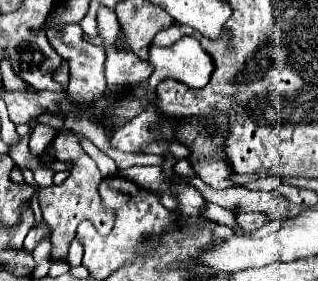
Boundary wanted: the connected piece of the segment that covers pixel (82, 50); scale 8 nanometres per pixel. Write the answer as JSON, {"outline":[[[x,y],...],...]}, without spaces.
{"outline":[[[69,23],[69,25],[51,25],[49,29],[45,29],[47,39],[51,43],[51,47],[69,61],[69,85],[67,93],[70,100],[77,104],[78,108],[82,108],[88,103],[100,98],[106,91],[106,79],[103,77],[103,63],[105,63],[105,51],[103,47],[91,45],[87,41],[83,41],[83,29],[77,23]]]}

